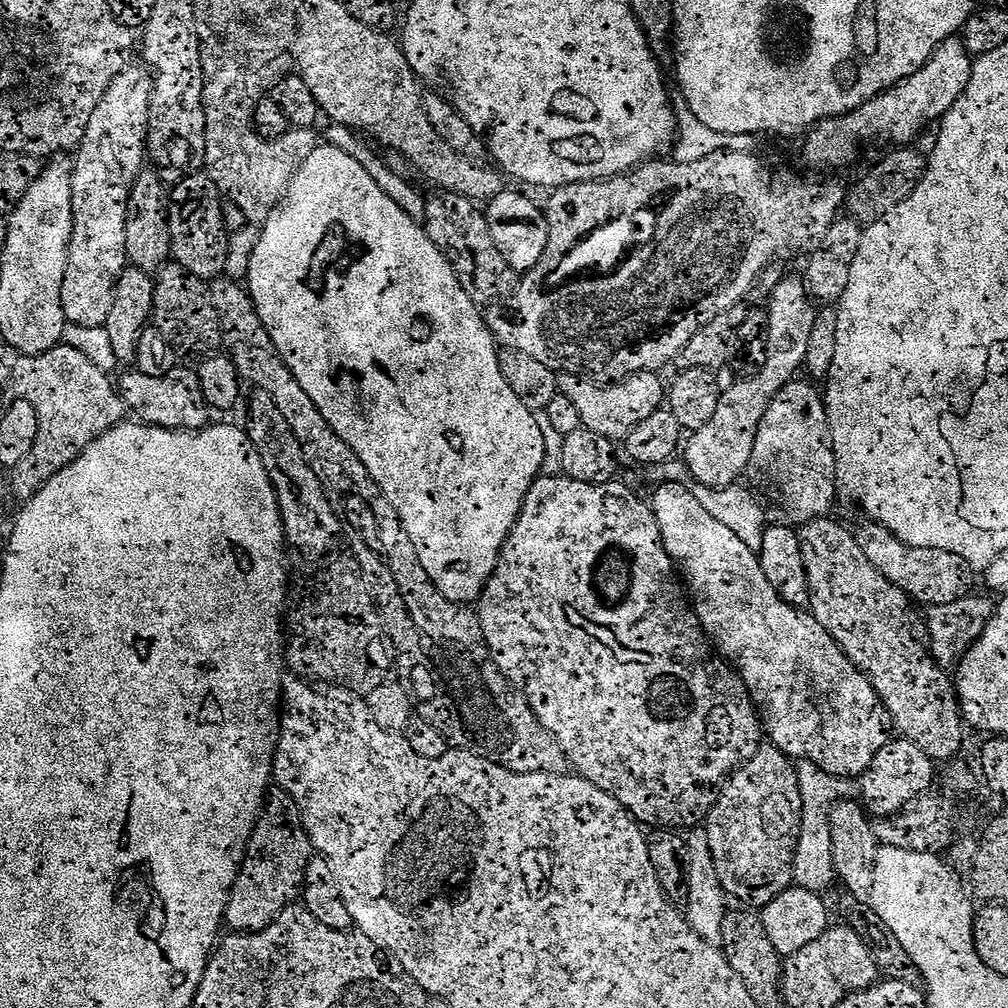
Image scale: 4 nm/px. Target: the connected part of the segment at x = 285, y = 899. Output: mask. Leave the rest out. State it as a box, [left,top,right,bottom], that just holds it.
[224,790,314,934]

